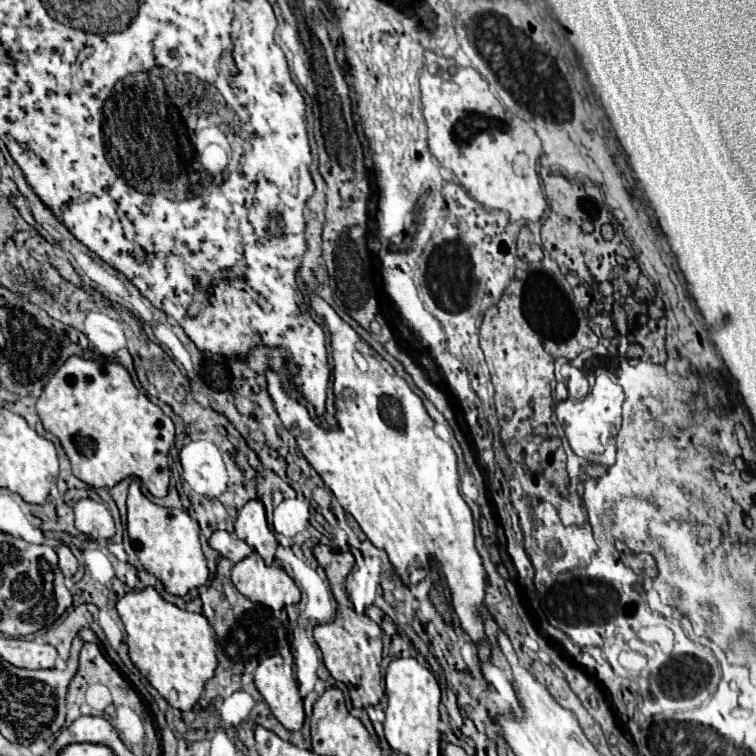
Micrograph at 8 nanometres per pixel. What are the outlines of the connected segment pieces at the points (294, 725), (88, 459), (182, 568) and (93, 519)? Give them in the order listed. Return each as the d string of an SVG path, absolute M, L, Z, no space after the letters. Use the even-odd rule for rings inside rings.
M280 655L266 657L254 671L254 683L274 717L288 731L300 731L304 724L304 705L292 667Z
M70 357L42 389L36 411L44 427L60 439L74 475L86 485L110 489L134 475L154 497L166 497L170 481L168 451L174 443L174 423L136 389L124 365Z
M140 481L130 483L126 505L128 537L142 567L160 579L172 595L184 597L190 589L202 587L208 581L208 567L200 549L198 523L182 509L166 509L146 499L140 491Z
M80 499L74 507L76 529L92 539L110 539L114 535L114 519L104 503Z

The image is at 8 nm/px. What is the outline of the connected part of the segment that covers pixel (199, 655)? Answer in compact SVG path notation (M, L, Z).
M146 587L140 593L126 593L118 603L116 603L118 615L124 623L126 629L126 645L130 651L132 663L140 669L140 673L150 681L150 685L174 707L180 711L190 711L196 701L202 695L204 683L214 675L214 669L218 665L216 657L217 642L212 631L210 621L200 615L200 613L190 613L186 609L176 607L174 603L164 601L154 587Z

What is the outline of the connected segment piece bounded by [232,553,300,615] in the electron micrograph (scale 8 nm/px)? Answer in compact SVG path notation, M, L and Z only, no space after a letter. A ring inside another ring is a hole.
M256 553L232 567L232 583L250 601L268 605L274 615L286 605L300 601L300 589L286 571L282 567L268 567Z

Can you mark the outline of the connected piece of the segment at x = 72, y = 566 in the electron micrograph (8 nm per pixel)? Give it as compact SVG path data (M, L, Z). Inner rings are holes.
M60 545L60 547L56 549L56 553L58 553L58 559L60 559L60 569L64 571L66 577L72 577L72 575L76 573L76 569L78 569L76 557L74 557L72 551L68 549L68 545Z

